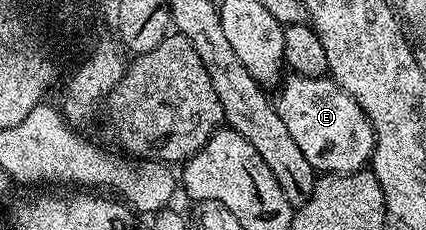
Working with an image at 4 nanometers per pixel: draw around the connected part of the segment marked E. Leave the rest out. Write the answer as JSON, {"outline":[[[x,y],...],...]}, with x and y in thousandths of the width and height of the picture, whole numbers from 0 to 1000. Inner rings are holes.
{"outline":[[[690,322],[671,361],[660,361],[662,396],[648,409],[648,457],[657,522],[676,552],[685,609],[695,609],[704,661],[732,713],[742,748],[768,757],[824,757],[852,735],[878,683],[878,543],[866,504],[850,483],[845,452],[817,400],[808,400],[784,361],[782,335],[725,339],[711,322]]]}

